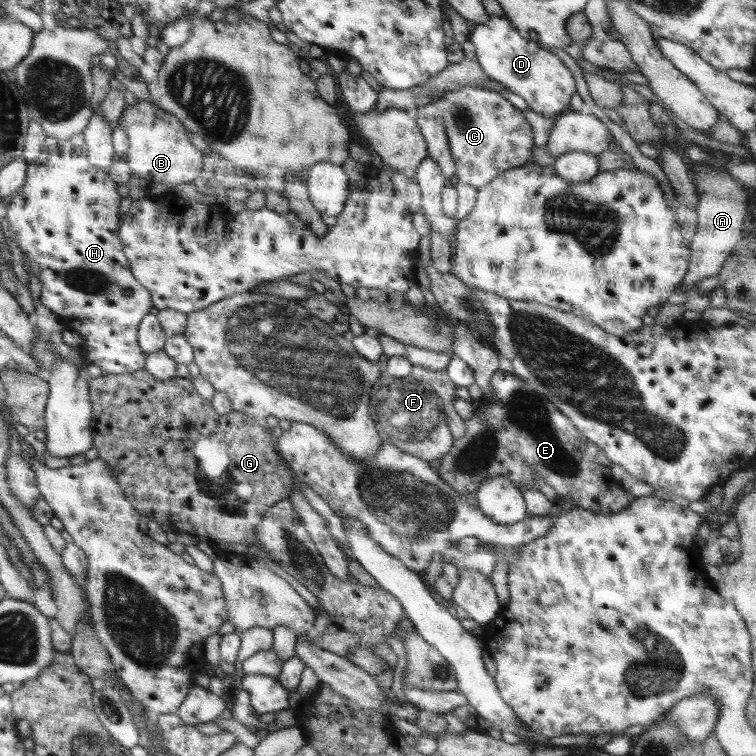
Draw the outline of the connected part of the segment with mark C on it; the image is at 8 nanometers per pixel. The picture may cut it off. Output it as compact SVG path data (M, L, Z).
M461 86L440 95L430 104L419 106L414 110L414 116L416 120L420 117L437 118L442 123L455 162L455 182L477 190L484 189L499 174L533 162L533 130L525 114L492 89Z

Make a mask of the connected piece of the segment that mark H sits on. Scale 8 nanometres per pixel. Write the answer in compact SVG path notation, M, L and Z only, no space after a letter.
M60 140L62 146L58 146L58 150L48 151L47 162L45 164L38 163L36 172L28 174L25 180L24 187L20 190L19 194L13 198L8 205L8 214L5 218L6 228L10 233L14 233L14 241L23 250L23 253L28 254L28 269L34 271L38 278L42 281L41 301L45 307L48 307L52 312L59 314L62 323L68 330L74 330L83 335L83 345L86 346L88 352L86 354L87 362L95 364L101 368L103 372L112 374L134 373L137 370L145 368L145 353L142 352L140 345L137 341L137 330L141 320L152 310L153 304L151 301L151 294L149 290L142 286L131 270L131 265L128 262L125 252L122 252L122 243L118 234L118 212L120 212L120 194L116 190L116 183L111 178L109 173L98 170L83 152L76 152L70 150L69 140Z

